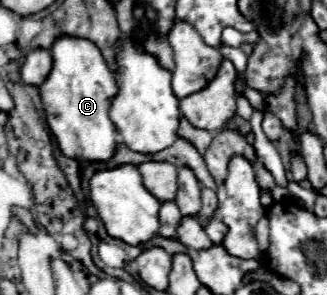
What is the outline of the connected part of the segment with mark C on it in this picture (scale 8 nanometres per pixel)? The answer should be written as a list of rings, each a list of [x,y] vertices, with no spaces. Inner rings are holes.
[[[59,38],[51,48],[53,70],[39,86],[45,120],[63,156],[81,162],[107,162],[117,150],[117,130],[109,118],[111,100],[117,96],[115,74],[91,42]]]

